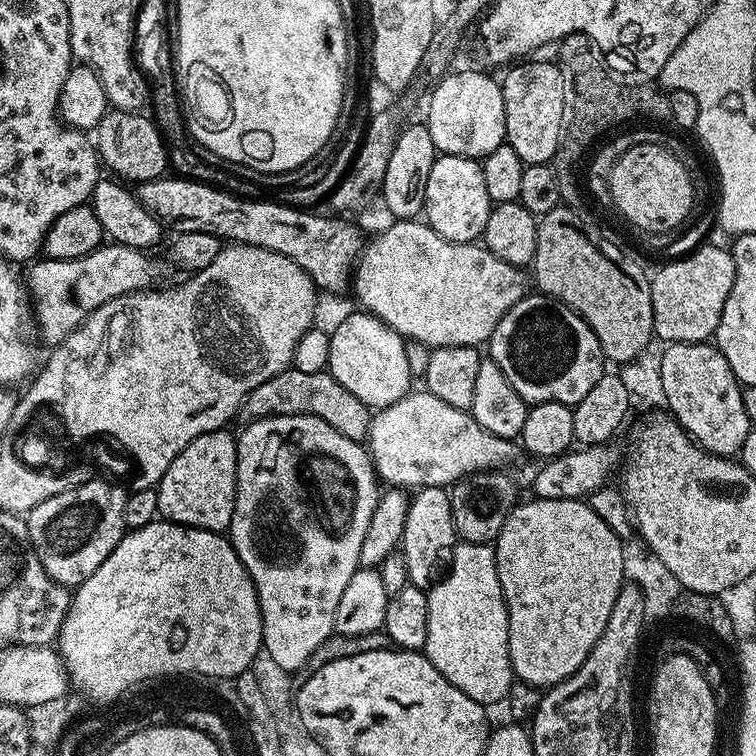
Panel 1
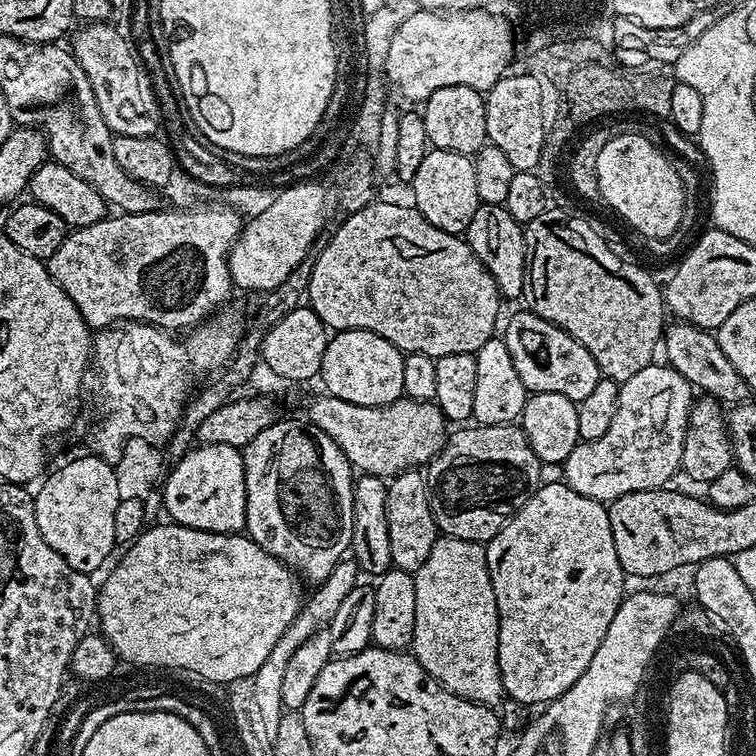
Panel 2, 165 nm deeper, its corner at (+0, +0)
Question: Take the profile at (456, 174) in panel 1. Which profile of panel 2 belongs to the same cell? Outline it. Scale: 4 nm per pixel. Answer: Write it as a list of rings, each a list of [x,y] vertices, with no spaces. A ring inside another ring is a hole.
[[[432,148],[422,158],[414,178],[410,181],[412,188],[411,203],[434,226],[447,232],[467,233],[470,218],[481,203],[478,198],[478,185],[474,183],[474,166],[472,156],[463,156],[457,152],[447,152],[441,148]]]

